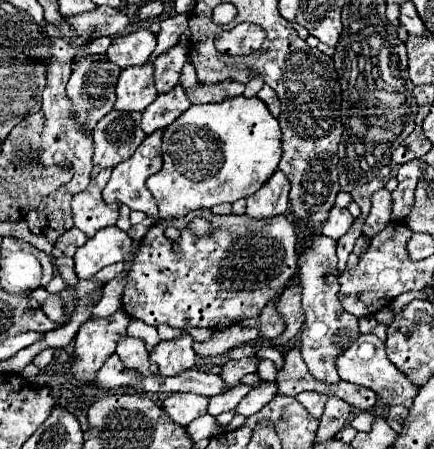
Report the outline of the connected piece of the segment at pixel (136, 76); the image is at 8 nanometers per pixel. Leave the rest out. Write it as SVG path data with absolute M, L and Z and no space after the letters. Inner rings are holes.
M142 64L142 66L130 66L120 72L118 84L116 84L116 110L124 112L142 112L148 104L154 102L158 96L154 78L152 78L154 66Z

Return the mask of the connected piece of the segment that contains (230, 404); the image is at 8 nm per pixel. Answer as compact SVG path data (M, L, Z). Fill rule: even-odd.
M240 384L236 388L230 388L228 392L222 392L222 394L216 394L210 398L210 404L208 404L208 414L210 416L218 416L226 410L234 410L236 404L244 398L244 394L248 394L252 388L246 386L246 384Z

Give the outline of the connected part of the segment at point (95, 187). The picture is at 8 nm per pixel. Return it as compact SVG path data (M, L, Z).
M112 168L100 170L96 178L88 184L86 190L78 192L72 198L72 212L74 212L74 226L80 228L88 238L92 238L98 230L106 226L114 226L118 220L118 204L106 204L102 200L102 188L110 178Z

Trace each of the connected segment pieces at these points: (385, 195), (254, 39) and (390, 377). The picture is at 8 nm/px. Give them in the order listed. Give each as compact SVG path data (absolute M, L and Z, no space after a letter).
M382 188L372 196L372 210L364 222L364 236L374 238L378 232L382 232L390 222L390 212L392 212L392 194L386 188Z
M236 26L232 30L224 30L216 36L216 48L230 55L249 55L256 52L266 38L266 32L260 26Z
M360 334L356 338L356 342L336 358L336 368L338 368L338 374L342 380L374 390L376 396L388 406L400 404L400 406L410 408L414 402L414 396L418 394L418 386L408 382L408 378L388 360L384 342L378 340L374 334Z

